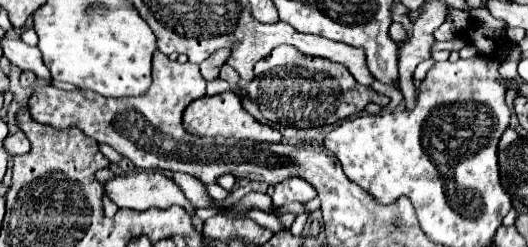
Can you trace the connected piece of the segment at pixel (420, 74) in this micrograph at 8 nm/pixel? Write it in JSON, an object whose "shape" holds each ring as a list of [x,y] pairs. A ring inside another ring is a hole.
{"shape":[[[428,59],[422,63],[420,63],[414,74],[413,74],[413,83],[416,86],[416,97],[418,97],[419,93],[419,86],[421,82],[424,80],[426,77],[426,74],[428,73],[428,70],[432,68],[432,66],[435,64],[435,61],[433,59]]]}

